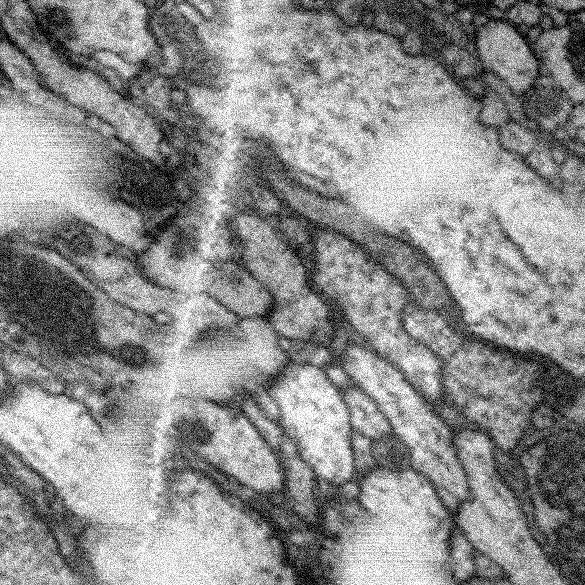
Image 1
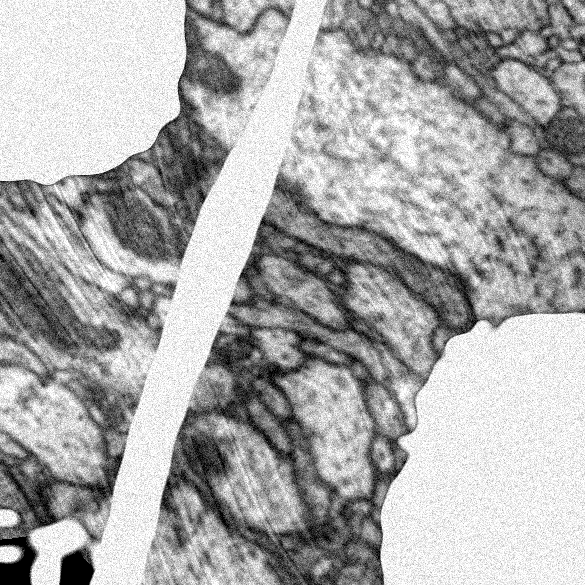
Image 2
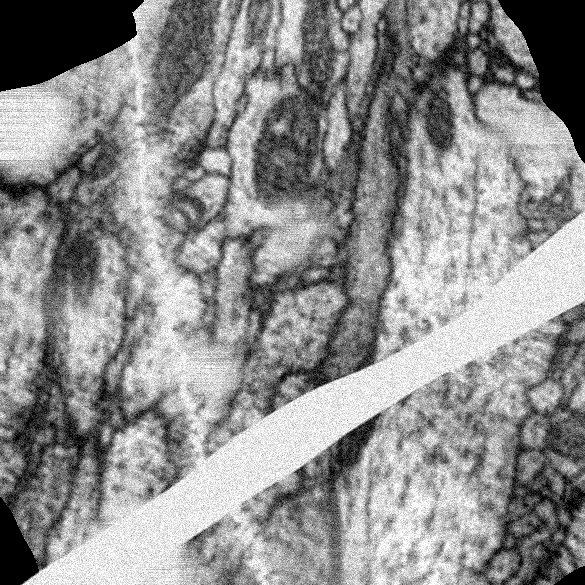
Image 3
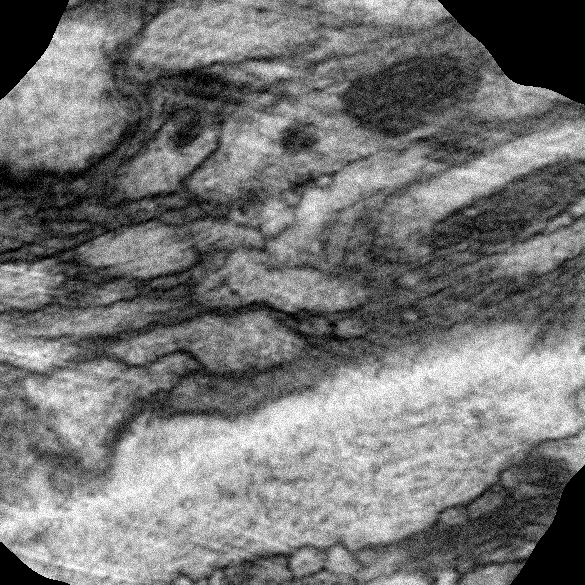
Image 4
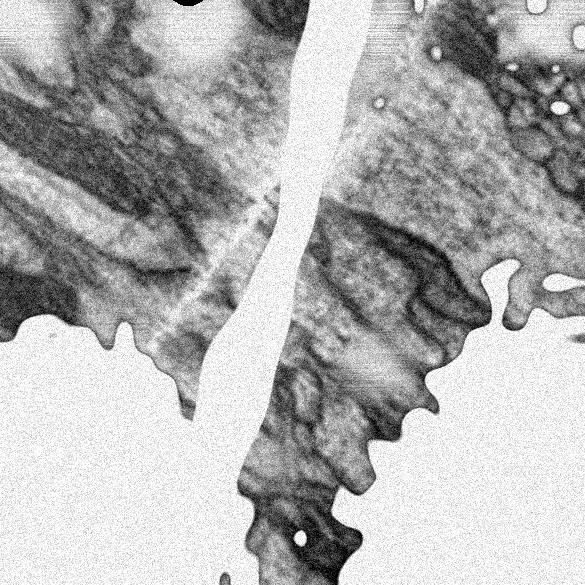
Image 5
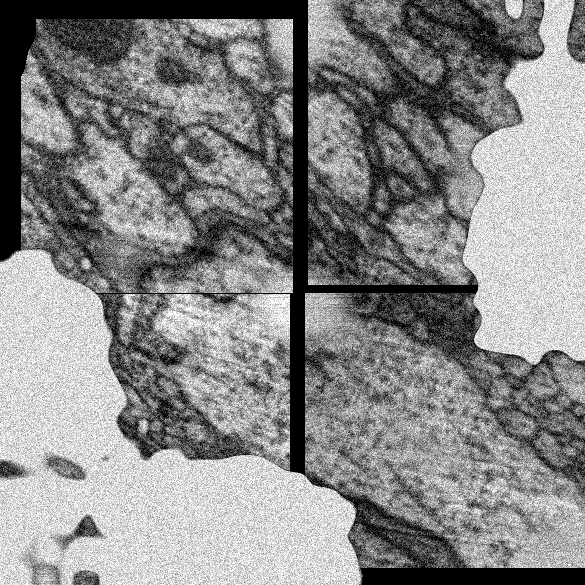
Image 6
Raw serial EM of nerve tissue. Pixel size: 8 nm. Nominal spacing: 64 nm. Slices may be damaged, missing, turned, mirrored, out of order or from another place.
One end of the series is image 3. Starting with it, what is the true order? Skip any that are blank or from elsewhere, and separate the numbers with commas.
3, 2, 1, 4, 6, 5

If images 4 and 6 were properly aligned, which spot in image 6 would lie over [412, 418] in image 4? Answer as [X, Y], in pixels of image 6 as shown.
[350, 413]

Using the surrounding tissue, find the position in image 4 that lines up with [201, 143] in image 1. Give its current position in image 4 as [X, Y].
[471, 314]

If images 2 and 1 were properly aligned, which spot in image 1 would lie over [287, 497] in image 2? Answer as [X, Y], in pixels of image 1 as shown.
[275, 469]

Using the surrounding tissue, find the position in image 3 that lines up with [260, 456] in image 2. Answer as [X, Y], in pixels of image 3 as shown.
[109, 313]

